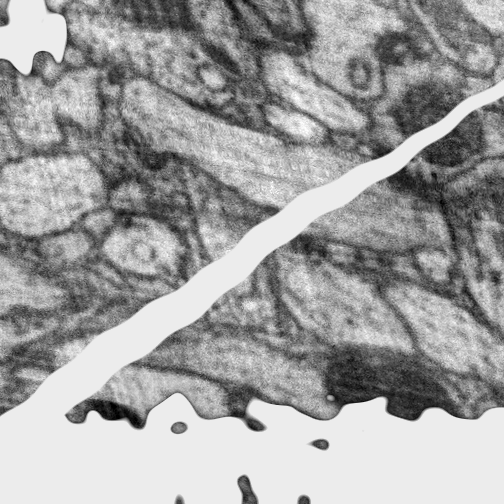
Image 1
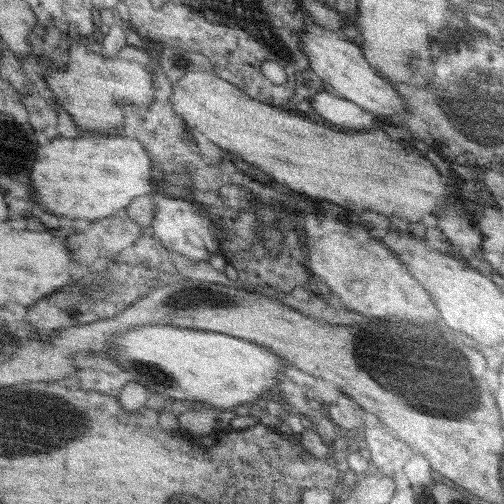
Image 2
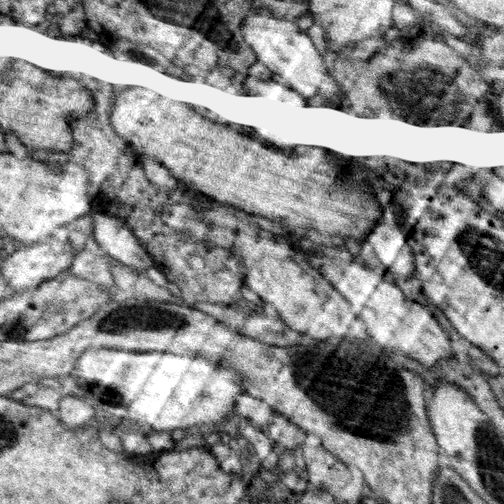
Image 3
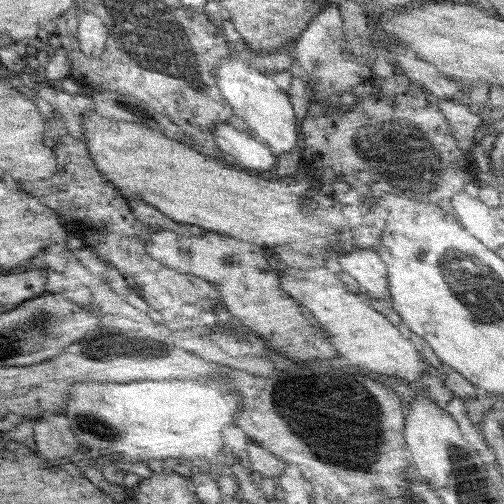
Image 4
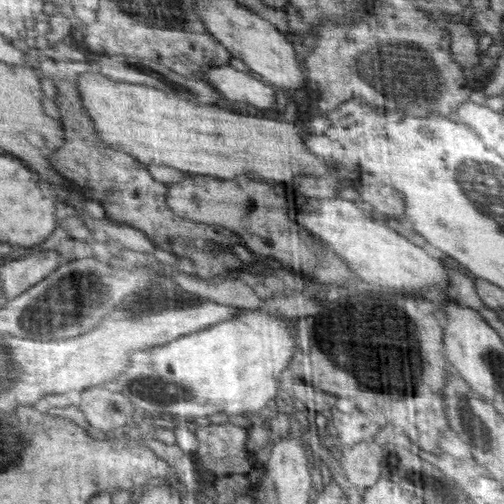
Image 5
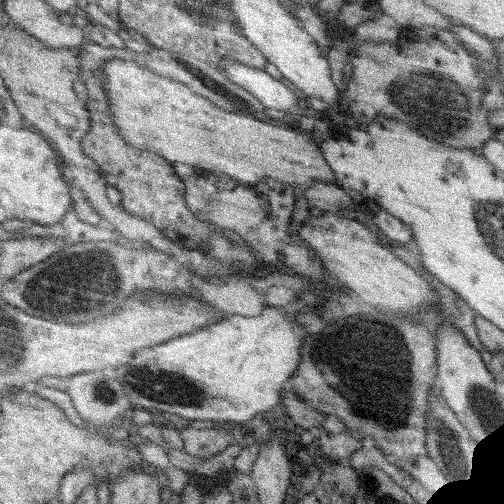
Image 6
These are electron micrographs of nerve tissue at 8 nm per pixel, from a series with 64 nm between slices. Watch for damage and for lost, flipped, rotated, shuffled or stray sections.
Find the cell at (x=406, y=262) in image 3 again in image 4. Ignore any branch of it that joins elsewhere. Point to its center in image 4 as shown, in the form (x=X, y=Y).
(x=366, y=266)

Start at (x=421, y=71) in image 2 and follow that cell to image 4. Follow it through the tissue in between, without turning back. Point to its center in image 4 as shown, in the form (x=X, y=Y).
(x=322, y=55)

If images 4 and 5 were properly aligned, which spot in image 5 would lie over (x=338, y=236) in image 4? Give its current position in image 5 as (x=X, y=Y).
(x=356, y=166)

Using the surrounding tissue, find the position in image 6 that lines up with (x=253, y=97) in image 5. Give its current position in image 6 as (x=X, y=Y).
(x=287, y=108)

